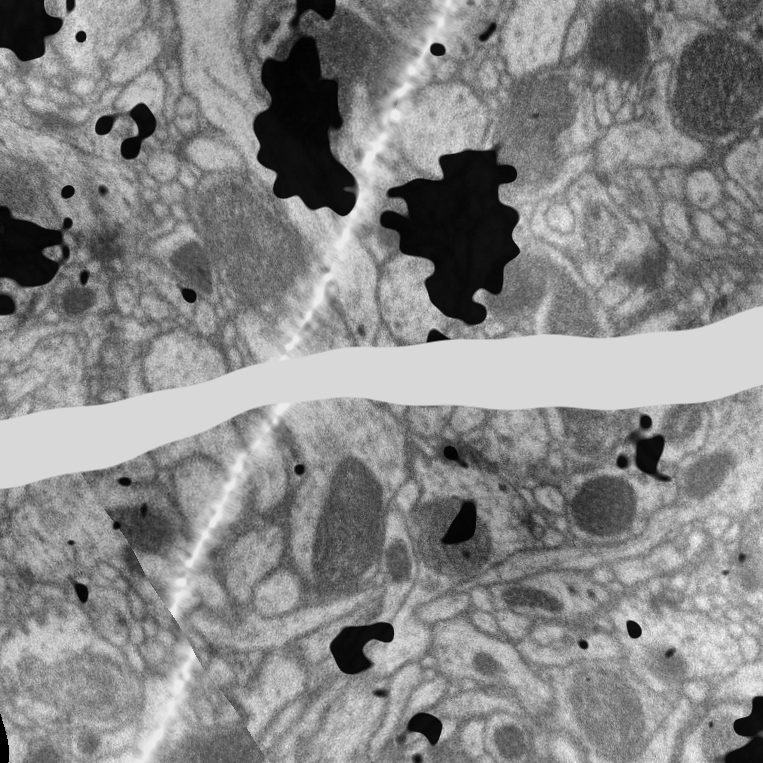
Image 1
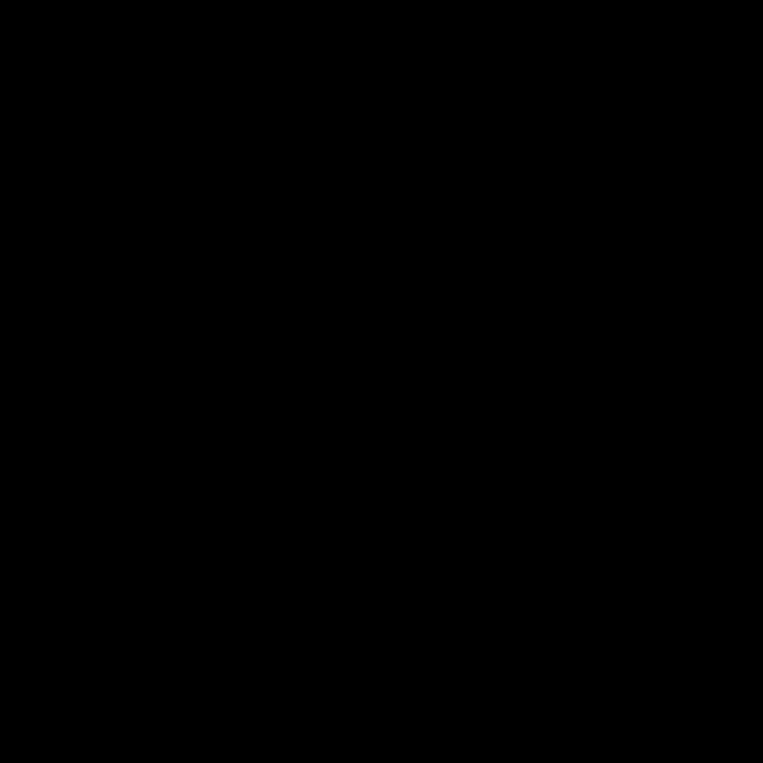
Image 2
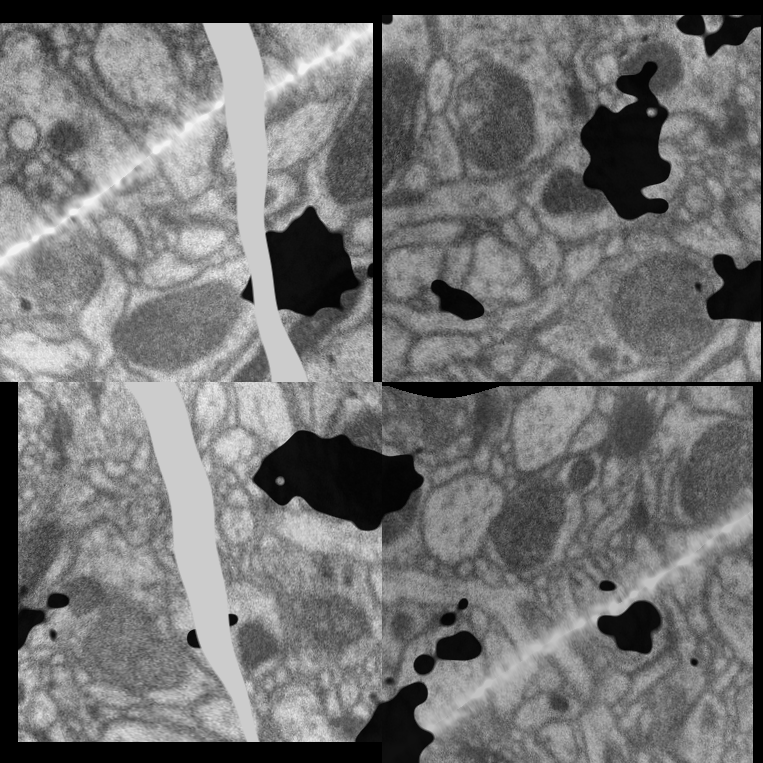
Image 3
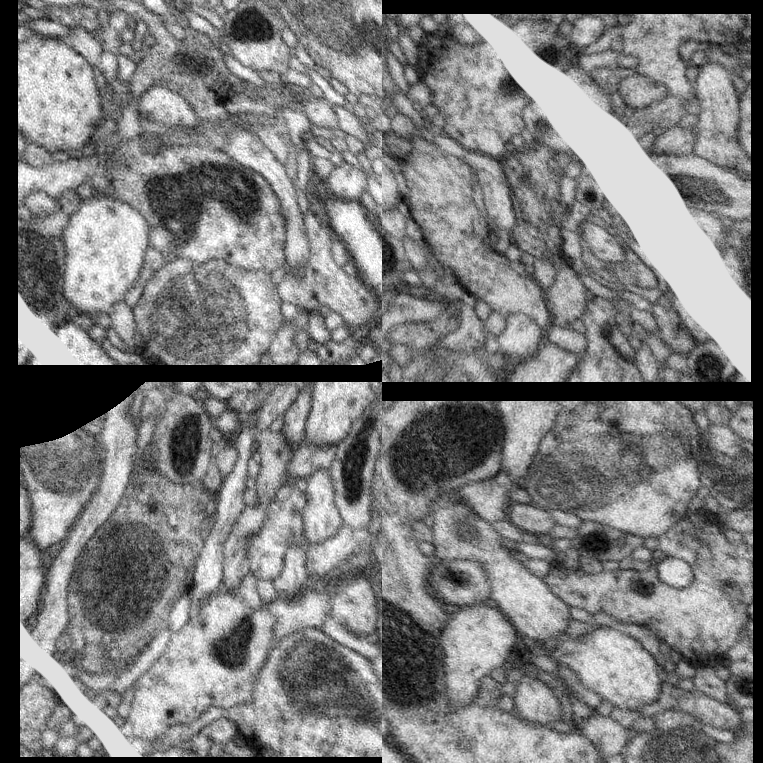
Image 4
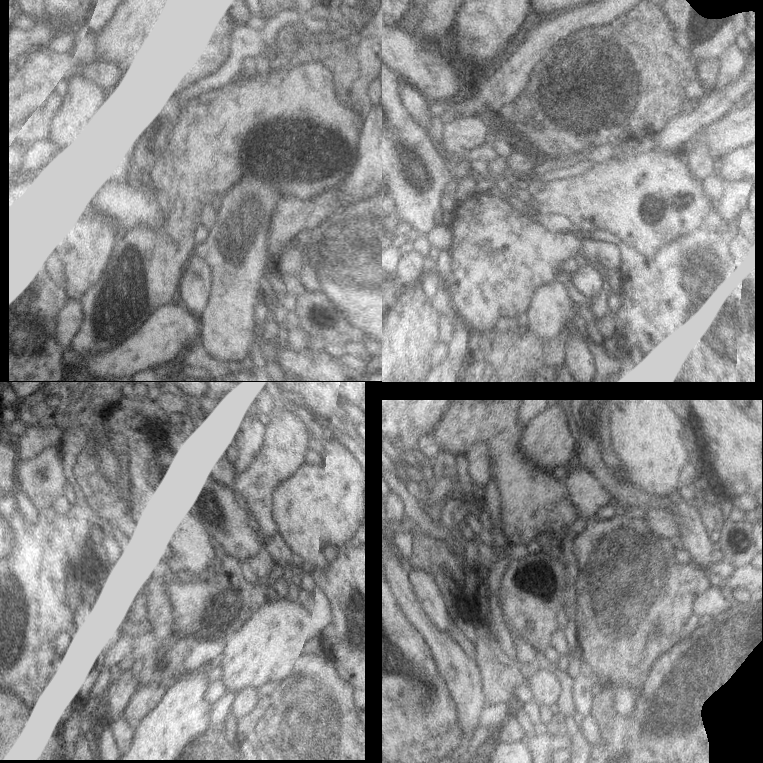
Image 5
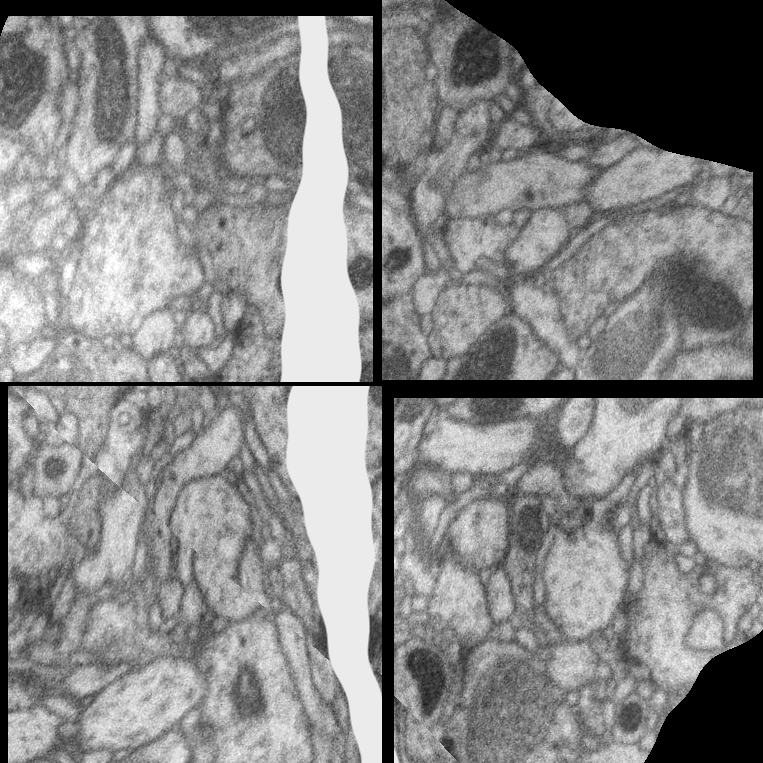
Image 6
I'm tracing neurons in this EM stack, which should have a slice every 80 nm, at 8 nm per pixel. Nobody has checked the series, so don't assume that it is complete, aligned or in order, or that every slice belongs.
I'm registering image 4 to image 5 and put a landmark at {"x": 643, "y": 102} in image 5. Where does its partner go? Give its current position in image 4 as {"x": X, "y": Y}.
{"x": 176, "y": 554}

